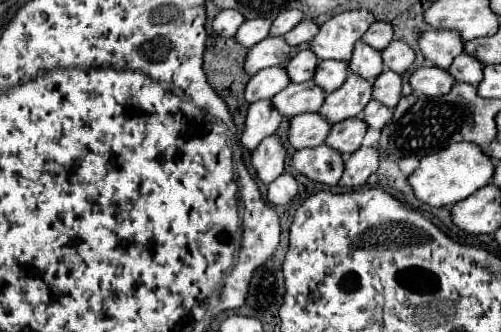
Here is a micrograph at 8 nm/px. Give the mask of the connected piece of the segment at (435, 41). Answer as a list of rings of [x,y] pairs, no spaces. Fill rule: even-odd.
[[[429,28],[419,38],[419,48],[427,60],[439,68],[449,68],[453,58],[465,50],[465,44],[459,32],[453,30],[433,30]]]

